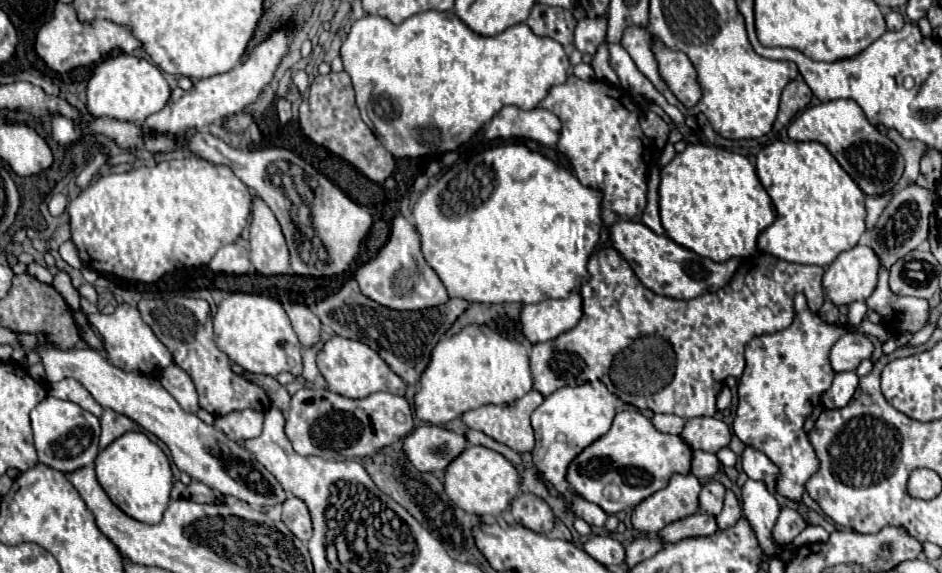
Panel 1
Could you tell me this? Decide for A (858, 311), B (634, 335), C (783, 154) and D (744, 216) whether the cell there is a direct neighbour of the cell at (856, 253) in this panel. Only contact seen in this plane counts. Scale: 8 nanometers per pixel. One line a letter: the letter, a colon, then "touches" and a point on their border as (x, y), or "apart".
A: touches (855, 302)
B: touches (822, 285)
C: touches (841, 252)
D: apart

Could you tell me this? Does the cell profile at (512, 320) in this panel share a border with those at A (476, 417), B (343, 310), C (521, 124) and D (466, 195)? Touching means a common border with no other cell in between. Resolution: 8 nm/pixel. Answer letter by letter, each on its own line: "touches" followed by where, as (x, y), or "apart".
A: apart
B: touches (456, 320)
C: apart
D: touches (497, 303)

